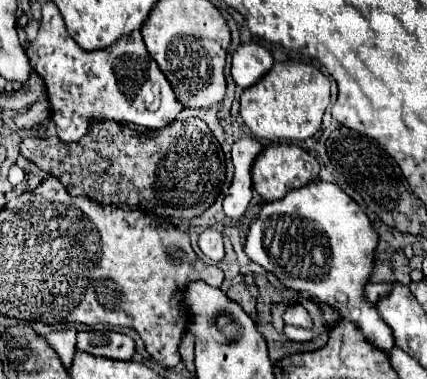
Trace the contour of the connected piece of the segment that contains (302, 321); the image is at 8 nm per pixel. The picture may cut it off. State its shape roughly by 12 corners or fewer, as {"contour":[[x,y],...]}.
{"contour":[[300,303],[286,309],[284,321],[312,327],[310,313]]}

